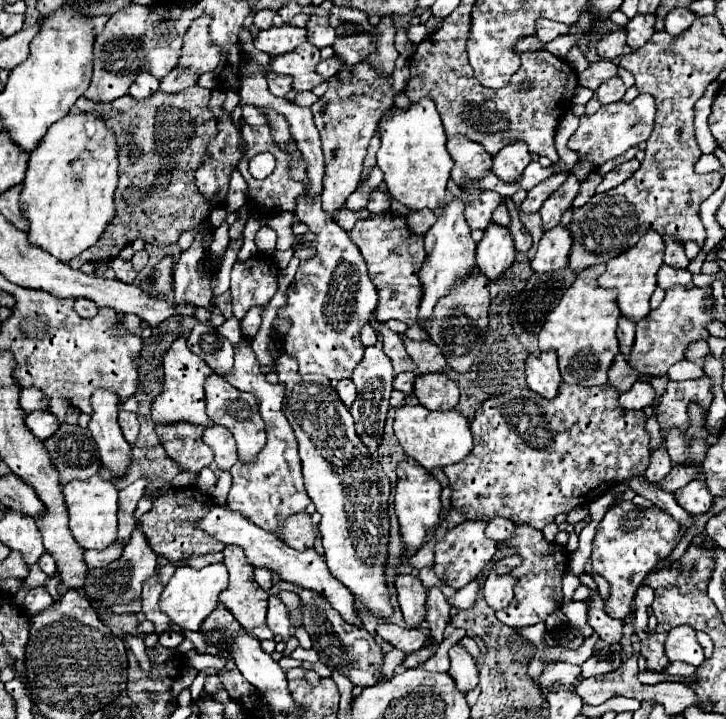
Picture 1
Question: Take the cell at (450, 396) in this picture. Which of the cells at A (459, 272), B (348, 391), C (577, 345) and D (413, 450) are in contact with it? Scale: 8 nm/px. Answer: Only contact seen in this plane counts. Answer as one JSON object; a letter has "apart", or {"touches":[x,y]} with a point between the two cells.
{"A":"apart","B":"apart","C":"apart","D":{"touches":[436,410]}}

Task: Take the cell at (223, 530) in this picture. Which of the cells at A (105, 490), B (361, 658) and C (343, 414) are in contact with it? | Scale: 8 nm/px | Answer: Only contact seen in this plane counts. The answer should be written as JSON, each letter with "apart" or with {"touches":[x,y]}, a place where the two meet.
{"A":"apart","B":{"touches":[335,609]},"C":{"touches":[338,580]}}

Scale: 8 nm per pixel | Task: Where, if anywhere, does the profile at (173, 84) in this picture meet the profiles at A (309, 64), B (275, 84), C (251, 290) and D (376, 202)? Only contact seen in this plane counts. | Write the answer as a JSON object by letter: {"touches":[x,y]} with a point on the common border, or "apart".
{"A":"apart","B":"apart","C":"apart","D":"apart"}

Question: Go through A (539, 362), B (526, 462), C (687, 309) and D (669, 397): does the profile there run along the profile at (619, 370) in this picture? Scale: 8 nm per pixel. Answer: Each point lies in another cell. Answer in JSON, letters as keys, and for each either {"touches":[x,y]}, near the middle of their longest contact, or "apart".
{"A":"apart","B":{"touches":[615,386]},"C":{"touches":[633,366]},"D":"apart"}

